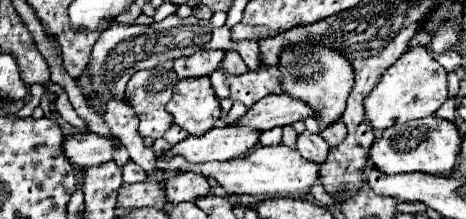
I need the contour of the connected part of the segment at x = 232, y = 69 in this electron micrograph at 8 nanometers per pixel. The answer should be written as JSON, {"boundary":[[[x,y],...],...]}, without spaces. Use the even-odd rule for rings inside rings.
{"boundary":[[[227,51],[225,53],[223,61],[219,63],[219,69],[223,69],[229,75],[243,75],[243,73],[249,71],[247,65],[243,63],[243,59],[239,57],[239,53],[235,53],[235,51]]]}

